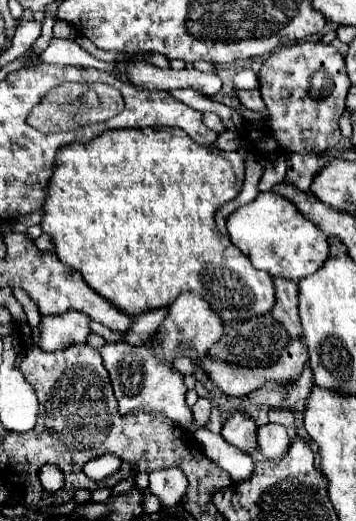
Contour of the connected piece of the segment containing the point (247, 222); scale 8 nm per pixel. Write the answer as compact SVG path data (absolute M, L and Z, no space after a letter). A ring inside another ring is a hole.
M274 191L258 193L252 203L238 207L226 219L226 225L230 241L252 261L256 269L266 271L272 277L298 281L316 273L330 257L326 235L320 233L320 229L316 229L308 219L298 217L298 209Z

